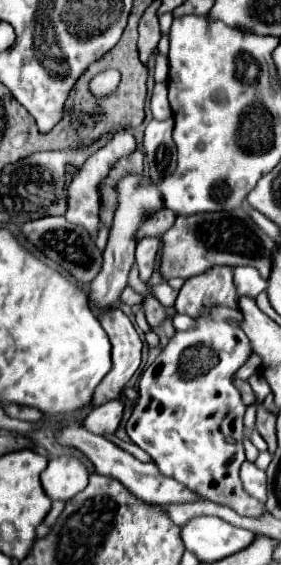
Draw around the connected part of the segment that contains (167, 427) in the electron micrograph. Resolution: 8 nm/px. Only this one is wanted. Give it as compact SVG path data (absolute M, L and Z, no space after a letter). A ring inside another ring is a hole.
M215 305L215 309L207 309L203 317L195 317L197 325L187 331L177 331L167 347L159 353L159 357L147 367L139 381L139 403L133 409L127 421L127 435L135 445L139 445L145 453L153 457L159 471L167 477L177 479L185 487L201 497L211 499L215 503L223 503L235 509L239 515L261 515L265 505L253 499L239 479L239 469L245 463L245 449L243 449L243 415L245 403L241 401L239 391L233 385L233 377L243 363L247 363L249 355L253 353L247 335L239 327L227 325L227 319L243 321L243 315L237 309ZM227 439L233 439L229 443Z

